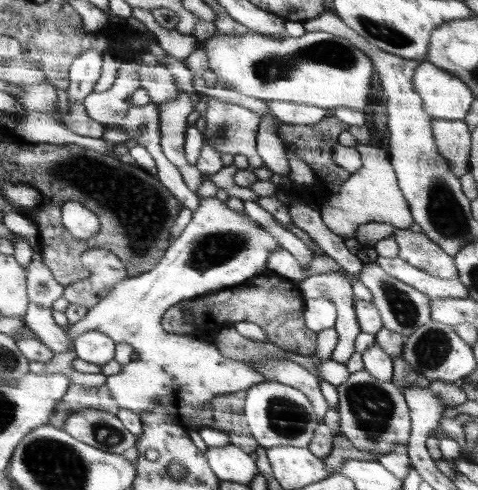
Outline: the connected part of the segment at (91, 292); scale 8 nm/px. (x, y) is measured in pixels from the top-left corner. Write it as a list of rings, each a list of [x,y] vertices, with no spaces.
[[[88,249],[82,253],[80,261],[91,275],[65,285],[61,297],[86,309],[92,309],[96,303],[100,303],[106,295],[110,295],[112,287],[128,276],[118,256],[105,249]]]

